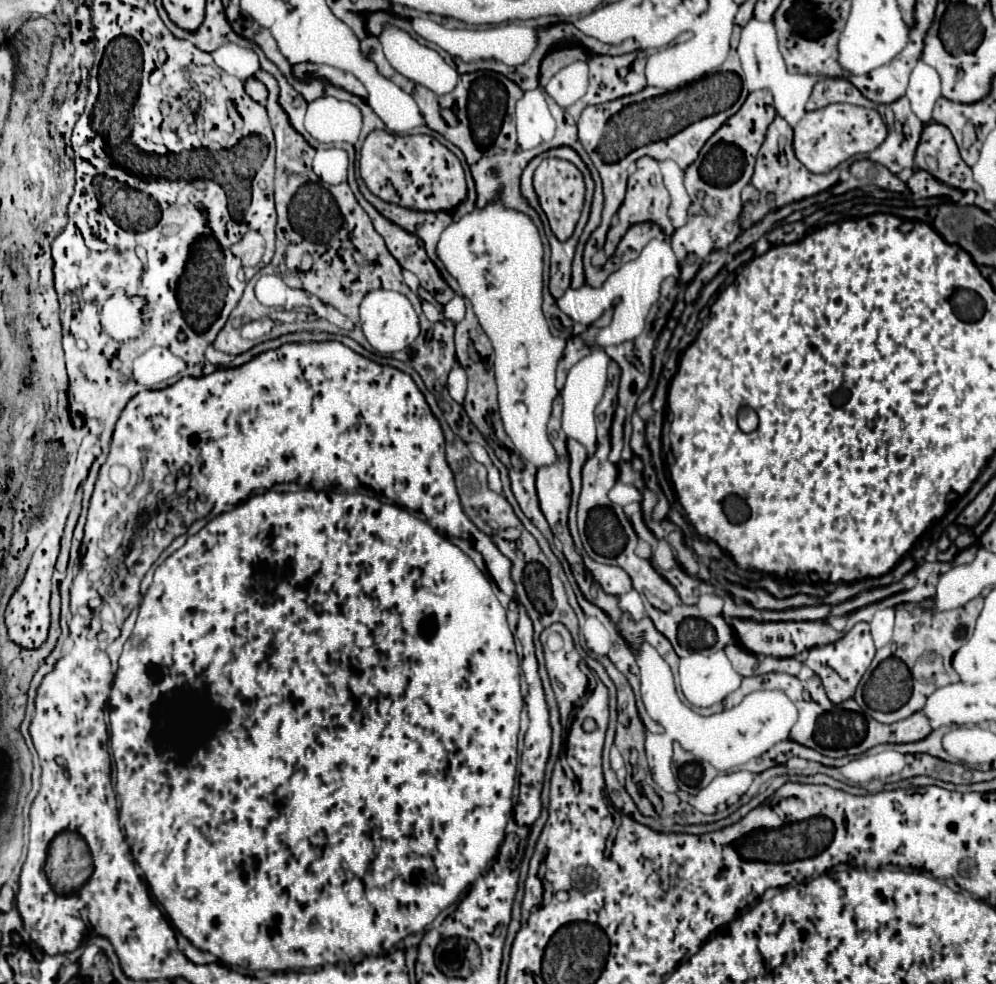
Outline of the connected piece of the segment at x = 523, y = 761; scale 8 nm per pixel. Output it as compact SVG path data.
M520 611L520 621L518 621L518 639L522 643L522 651L524 651L524 659L522 659L522 671L528 683L528 697L526 697L526 705L528 705L528 715L530 715L530 725L524 737L524 751L520 757L520 777L518 784L520 786L520 797L518 803L514 807L514 819L516 823L526 823L532 825L542 811L540 805L540 793L542 793L542 783L544 783L544 769L546 769L546 761L550 755L550 743L552 743L552 727L550 727L550 715L548 715L548 705L544 699L544 689L542 689L542 681L538 675L538 661L534 655L534 643L532 643L532 623L530 617L526 615L526 611Z

